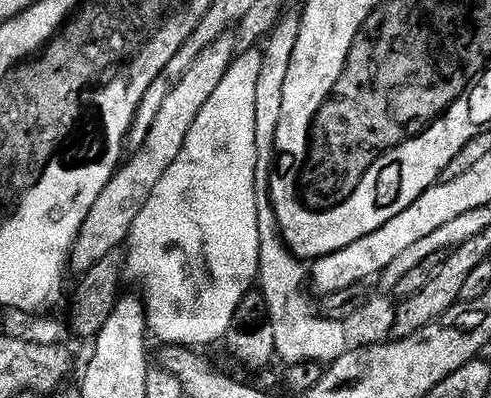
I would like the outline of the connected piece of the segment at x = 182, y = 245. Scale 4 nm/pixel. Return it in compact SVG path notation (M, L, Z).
M255 47L241 52L230 65L230 70L220 79L220 87L216 87L214 97L202 108L176 163L164 171L164 179L156 185L156 191L144 203L144 211L136 215L136 223L132 223L130 238L124 246L126 255L125 272L139 285L140 296L146 307L146 323L151 334L162 340L163 346L180 345L183 347L202 347L213 341L221 342L225 338L228 327L232 323L232 315L236 315L236 307L240 307L240 299L255 288L258 279L258 260L260 259L260 227L258 226L258 196L256 195L256 83L260 80L260 63L262 49Z

